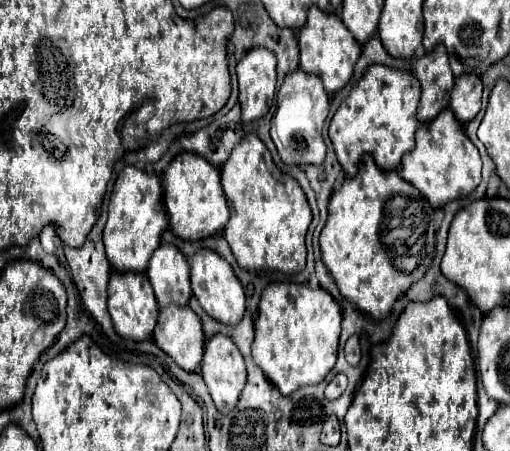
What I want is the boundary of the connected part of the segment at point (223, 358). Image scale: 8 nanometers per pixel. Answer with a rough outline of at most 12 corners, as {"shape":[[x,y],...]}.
{"shape":[[230,337],[206,341],[202,377],[216,409],[232,411],[246,367]]}

